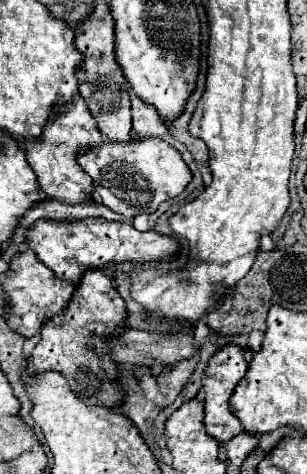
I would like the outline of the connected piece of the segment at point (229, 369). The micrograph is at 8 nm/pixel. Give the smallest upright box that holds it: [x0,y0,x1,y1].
[202,343,248,443]

